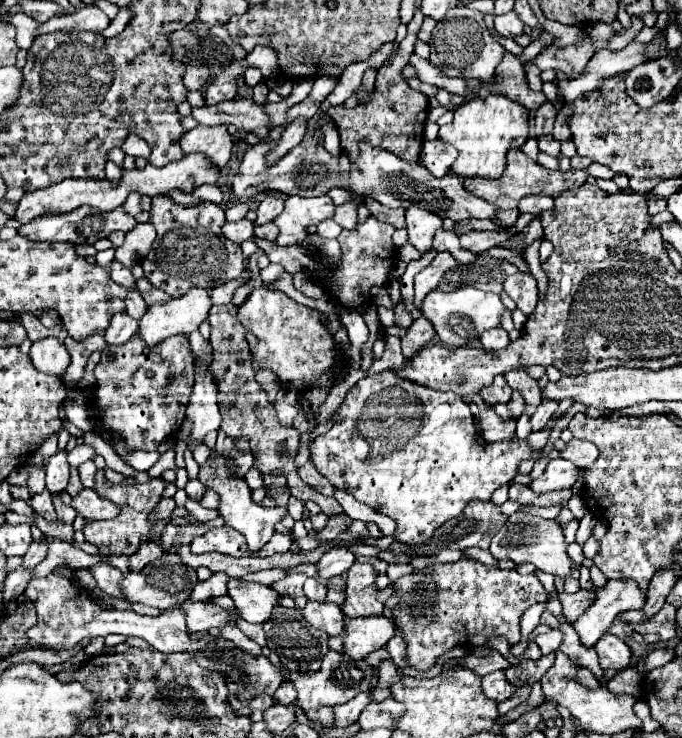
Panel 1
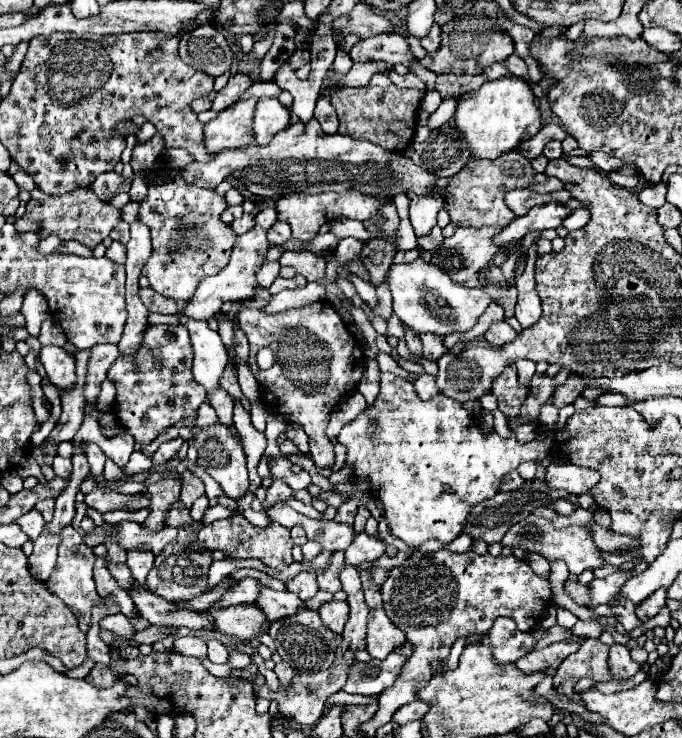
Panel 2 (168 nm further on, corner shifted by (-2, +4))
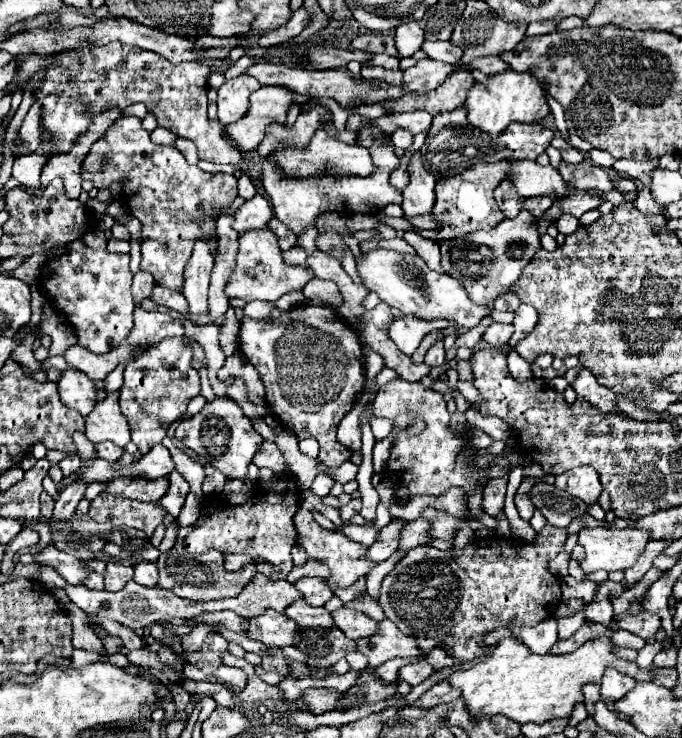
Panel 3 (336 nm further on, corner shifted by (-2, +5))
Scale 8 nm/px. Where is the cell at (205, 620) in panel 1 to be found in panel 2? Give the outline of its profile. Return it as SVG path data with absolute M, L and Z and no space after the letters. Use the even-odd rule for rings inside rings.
M236 604L236 606L218 606L218 608L208 608L206 614L212 618L212 628L238 636L242 640L256 638L264 630L264 614L258 610L256 604Z

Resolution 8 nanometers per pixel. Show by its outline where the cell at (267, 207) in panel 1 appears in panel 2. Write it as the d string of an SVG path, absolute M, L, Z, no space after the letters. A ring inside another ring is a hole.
M266 206L264 210L260 210L260 212L256 214L256 224L254 224L254 228L252 228L250 232L246 232L244 236L238 236L228 266L226 266L224 270L220 270L216 276L204 278L204 280L198 284L198 290L194 292L194 296L184 302L184 306L182 306L182 314L184 314L184 316L194 318L194 320L210 320L212 316L216 316L216 314L220 312L222 302L228 302L228 300L234 302L234 300L254 298L254 286L258 284L254 272L256 272L258 266L264 262L264 254L268 252L266 232L268 232L268 228L270 228L276 220L278 220L278 214L276 214L276 208L274 208L274 206Z

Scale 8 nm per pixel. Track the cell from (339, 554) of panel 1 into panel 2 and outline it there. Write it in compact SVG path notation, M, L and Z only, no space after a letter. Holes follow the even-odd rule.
M360 532L354 536L352 544L346 548L346 564L350 566L360 566L364 562L372 562L376 558L380 558L386 550L386 544L382 542L382 538L376 534L376 536L370 536L366 532Z

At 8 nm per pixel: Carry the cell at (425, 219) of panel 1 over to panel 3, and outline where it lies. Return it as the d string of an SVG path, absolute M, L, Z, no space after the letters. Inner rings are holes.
M420 151L412 153L406 171L410 173L410 181L402 189L402 197L404 197L402 209L404 209L404 215L412 217L412 215L430 213L432 207L434 207L436 177L424 169L424 165L420 161Z

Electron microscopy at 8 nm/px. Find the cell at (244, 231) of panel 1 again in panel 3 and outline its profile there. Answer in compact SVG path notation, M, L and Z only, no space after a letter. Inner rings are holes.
M256 193L240 209L234 211L234 223L232 223L232 227L242 235L246 231L254 231L254 229L266 227L270 219L272 219L270 203L266 201L264 195Z

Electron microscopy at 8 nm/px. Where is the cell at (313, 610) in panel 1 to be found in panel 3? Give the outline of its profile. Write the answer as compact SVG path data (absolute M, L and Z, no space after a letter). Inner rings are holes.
M342 607L342 609L332 613L332 619L334 619L336 627L342 629L344 635L354 639L354 641L364 639L364 637L372 637L378 633L378 623L374 619L370 619L368 615L364 615L362 611L356 611L356 609Z

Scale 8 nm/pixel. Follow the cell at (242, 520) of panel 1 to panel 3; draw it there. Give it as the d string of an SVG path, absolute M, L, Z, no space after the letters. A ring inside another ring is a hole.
M216 397L214 401L208 401L202 411L182 421L176 427L176 439L180 439L188 449L200 449L198 453L220 453L208 457L208 463L212 463L212 467L222 471L228 479L244 479L248 465L262 443L262 437L252 427L252 421L230 397Z

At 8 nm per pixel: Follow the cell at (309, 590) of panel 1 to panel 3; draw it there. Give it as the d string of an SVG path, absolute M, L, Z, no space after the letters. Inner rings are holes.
M304 507L298 509L296 517L294 517L294 525L296 525L296 531L298 531L298 543L306 549L308 557L324 557L324 565L330 567L332 571L332 577L326 579L326 583L330 585L330 589L336 589L336 587L350 587L352 583L356 583L360 577L366 577L368 571L376 565L374 561L368 561L366 557L366 551L368 547L366 545L360 545L356 541L350 541L346 535L338 533L338 531L326 531L322 529L312 513Z

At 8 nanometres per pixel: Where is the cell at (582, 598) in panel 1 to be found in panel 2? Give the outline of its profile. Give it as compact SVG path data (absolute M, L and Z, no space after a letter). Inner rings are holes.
M614 572L606 578L594 578L588 584L588 594L590 594L590 602L588 602L588 610L594 610L600 604L608 604L612 600L612 596L618 592L618 588L628 580L628 572Z

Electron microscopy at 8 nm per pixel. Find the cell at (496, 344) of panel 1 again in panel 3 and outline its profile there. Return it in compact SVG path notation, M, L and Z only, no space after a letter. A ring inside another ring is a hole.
M492 323L492 325L486 329L486 333L484 333L484 341L486 341L488 345L492 345L492 347L502 347L502 345L506 345L506 343L510 341L512 333L514 333L512 325Z

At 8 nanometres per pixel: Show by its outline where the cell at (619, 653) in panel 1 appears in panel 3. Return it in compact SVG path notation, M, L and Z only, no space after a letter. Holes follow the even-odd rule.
M606 669L604 677L602 677L600 699L602 699L604 703L608 703L608 707L612 707L612 711L616 713L614 703L620 701L620 697L624 697L634 685L636 685L636 681L634 681L632 677L626 677L626 675L618 673L616 669Z

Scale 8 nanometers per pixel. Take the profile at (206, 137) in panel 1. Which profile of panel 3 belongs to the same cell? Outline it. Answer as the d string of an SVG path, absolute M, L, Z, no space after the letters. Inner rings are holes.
M268 85L260 87L250 97L250 109L238 123L226 125L226 135L240 151L254 151L268 133L270 121L286 123L288 109L296 103L288 87Z

